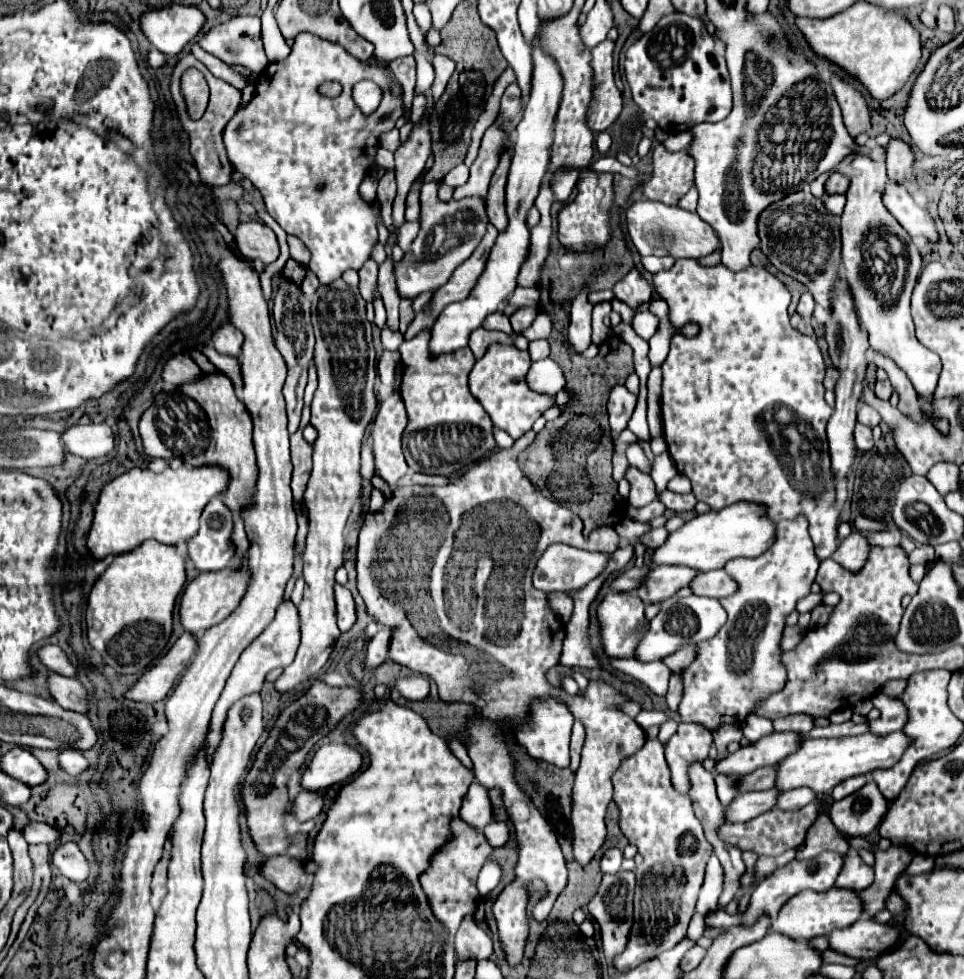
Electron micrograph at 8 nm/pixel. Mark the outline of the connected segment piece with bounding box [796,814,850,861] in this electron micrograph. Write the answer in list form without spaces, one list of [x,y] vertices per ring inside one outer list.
[[[821,814],[817,820],[809,829],[804,849],[796,855],[796,859],[809,861],[818,857],[822,851],[834,851],[844,855],[850,849],[848,841],[836,829],[836,825],[832,823],[828,815]]]

